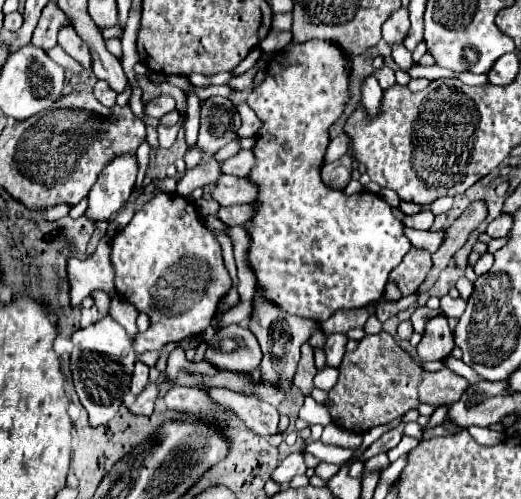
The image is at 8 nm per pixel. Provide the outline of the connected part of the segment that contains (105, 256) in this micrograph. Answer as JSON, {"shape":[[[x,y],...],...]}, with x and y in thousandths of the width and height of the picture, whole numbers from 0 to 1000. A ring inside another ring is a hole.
{"shape":[[[200,475],[192,483],[184,507],[173,511],[169,519],[150,519],[150,515],[131,519],[131,567],[134,567],[134,611],[138,615],[150,615],[180,579],[219,591],[219,539],[211,527],[211,475]]]}

